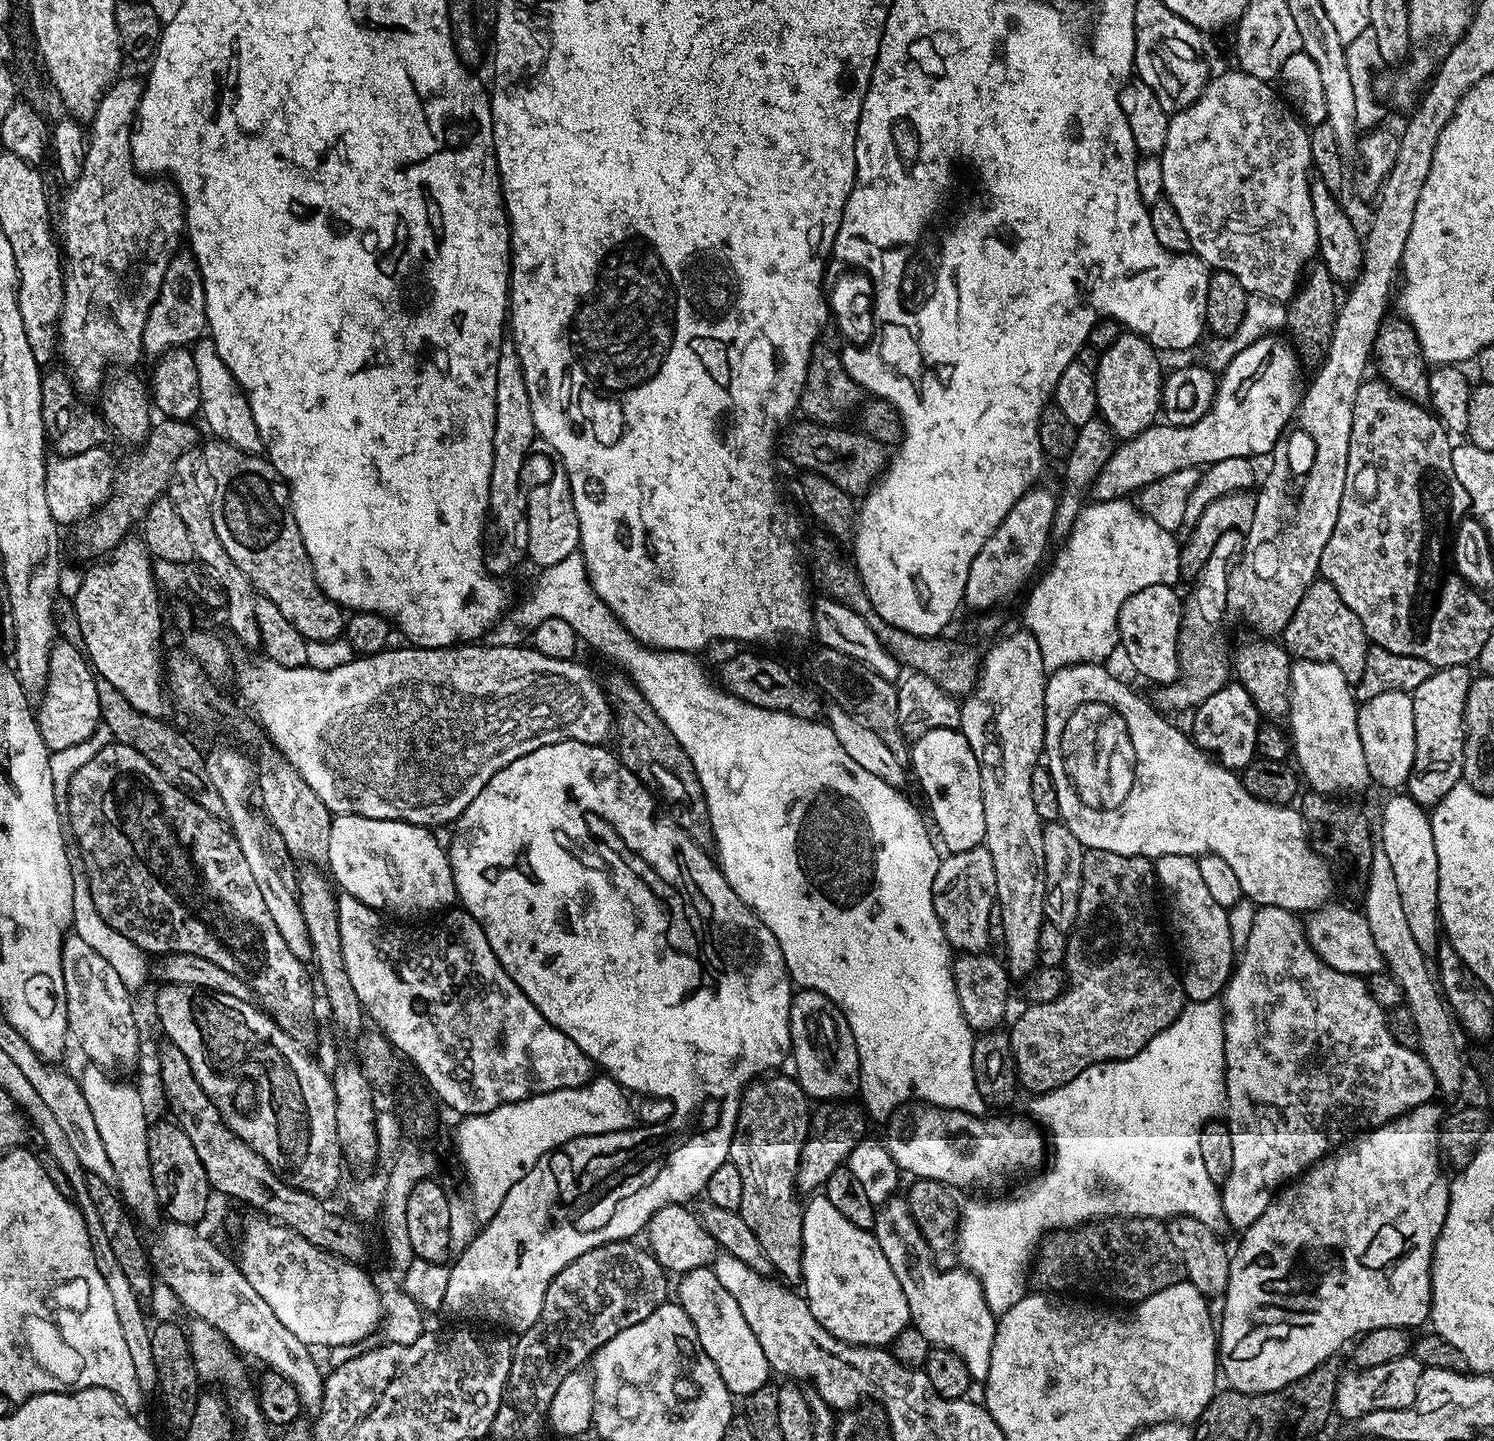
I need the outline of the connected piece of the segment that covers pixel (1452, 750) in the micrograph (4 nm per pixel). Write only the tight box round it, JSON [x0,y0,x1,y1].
[1406,665,1473,806]

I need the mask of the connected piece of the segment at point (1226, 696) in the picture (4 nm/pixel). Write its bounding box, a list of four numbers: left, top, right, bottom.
[1191,683,1262,770]

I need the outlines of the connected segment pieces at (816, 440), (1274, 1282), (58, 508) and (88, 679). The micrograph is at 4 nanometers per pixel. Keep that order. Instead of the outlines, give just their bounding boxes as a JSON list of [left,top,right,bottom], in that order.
[[778,418,886,498],[1218,1102,1450,1394],[46,446,117,525],[38,642,101,754]]

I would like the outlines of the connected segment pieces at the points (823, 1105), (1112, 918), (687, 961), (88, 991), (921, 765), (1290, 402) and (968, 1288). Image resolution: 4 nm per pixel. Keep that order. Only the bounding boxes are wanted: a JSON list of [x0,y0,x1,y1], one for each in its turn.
[[796,1102,870,1193],[1008,850,1186,1094],[444,741,794,1334],[62,934,140,1070],[910,728,986,853],[1090,334,1302,501],[874,1198,997,1382]]

